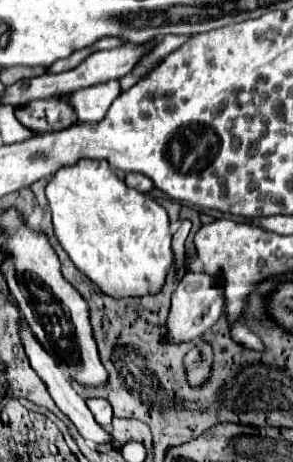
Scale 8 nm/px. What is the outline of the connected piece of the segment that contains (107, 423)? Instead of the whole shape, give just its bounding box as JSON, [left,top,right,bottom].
[87,399,113,429]

